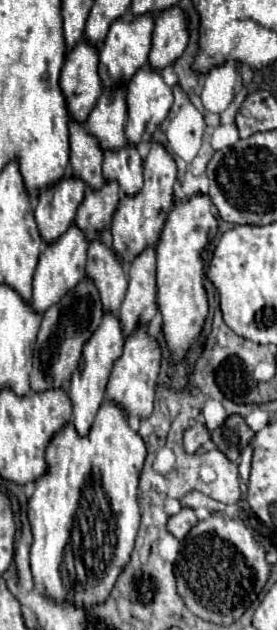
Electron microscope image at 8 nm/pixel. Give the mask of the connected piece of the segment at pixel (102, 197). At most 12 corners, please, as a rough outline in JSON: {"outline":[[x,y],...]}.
{"outline":[[106,180],[78,206],[78,226],[88,236],[108,230],[120,186]]}

